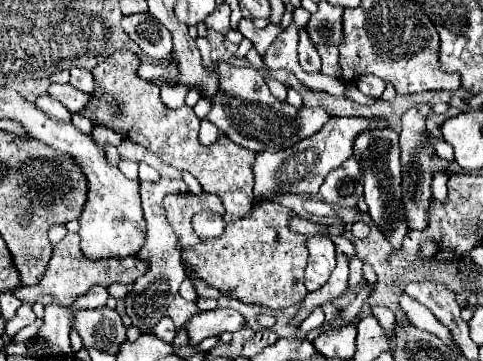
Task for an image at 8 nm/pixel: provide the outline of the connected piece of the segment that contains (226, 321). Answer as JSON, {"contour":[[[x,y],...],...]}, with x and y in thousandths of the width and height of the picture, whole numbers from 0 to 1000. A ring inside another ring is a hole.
{"contour":[[[441,856],[441,861],[416,861],[400,873],[387,889],[387,917],[395,934],[395,950],[408,956],[424,934],[458,928],[462,917],[495,917],[511,900],[507,878],[487,856]]]}

